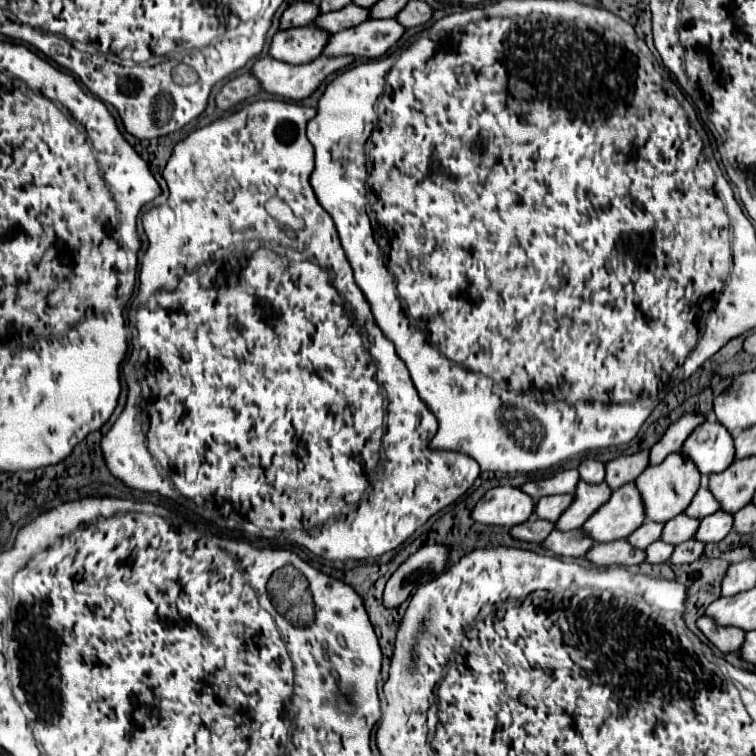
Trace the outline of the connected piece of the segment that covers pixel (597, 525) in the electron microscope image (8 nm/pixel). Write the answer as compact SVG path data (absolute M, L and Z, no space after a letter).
M633 483L617 489L611 493L609 501L599 507L585 523L583 531L587 537L591 537L595 543L609 543L617 539L625 539L635 531L643 521L641 497L637 495L637 487Z

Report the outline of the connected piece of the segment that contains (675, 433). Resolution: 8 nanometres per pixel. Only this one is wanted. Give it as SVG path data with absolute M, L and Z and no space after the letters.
M683 415L679 421L675 421L663 435L663 439L651 447L649 451L649 465L659 465L667 455L681 451L681 443L689 437L689 431L693 431L693 427L701 425L701 421L705 421L703 415Z

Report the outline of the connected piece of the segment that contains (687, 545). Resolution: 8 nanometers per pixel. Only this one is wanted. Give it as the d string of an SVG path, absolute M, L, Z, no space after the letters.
M685 541L685 543L679 543L671 555L671 559L667 563L671 565L683 565L683 563L693 563L697 561L697 557L701 557L701 551L703 551L703 543L697 543L697 541Z

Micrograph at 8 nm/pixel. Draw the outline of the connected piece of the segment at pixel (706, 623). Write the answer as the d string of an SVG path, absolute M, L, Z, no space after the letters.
M705 617L697 619L697 627L725 655L737 653L743 645L743 639L745 639L745 631L741 631L737 627L735 629L733 627L717 627L711 619L705 619Z

